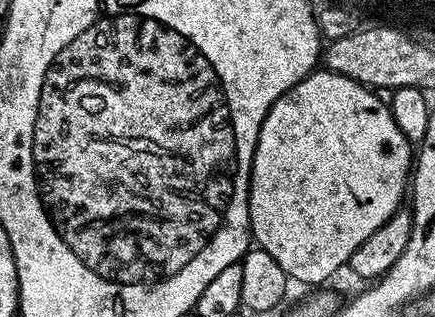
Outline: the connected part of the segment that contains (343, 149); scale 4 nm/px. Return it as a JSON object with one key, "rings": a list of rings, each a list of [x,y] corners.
{"rings":[[[315,71],[296,83],[280,100],[268,111],[262,124],[262,130],[256,135],[258,146],[252,149],[252,164],[250,165],[250,180],[248,194],[250,197],[250,232],[257,248],[268,251],[276,263],[286,272],[287,278],[303,281],[306,287],[318,287],[326,281],[338,268],[345,266],[350,256],[372,235],[372,231],[379,229],[388,218],[397,213],[403,204],[402,196],[407,196],[408,182],[412,177],[412,142],[400,131],[396,119],[392,119],[390,106],[382,101],[375,90],[356,83],[344,75],[336,75],[329,71]]]}

